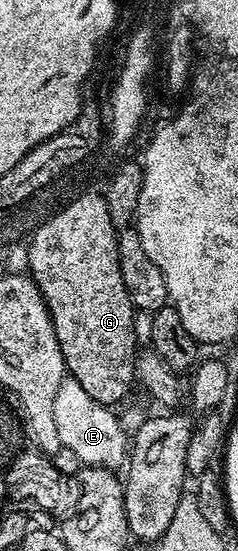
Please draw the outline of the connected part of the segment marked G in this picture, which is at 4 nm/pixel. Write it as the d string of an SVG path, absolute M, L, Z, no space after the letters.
M81 199L76 201L76 205L66 210L66 215L51 217L35 230L35 237L28 244L27 251L30 251L26 255L26 263L30 266L28 274L34 280L34 284L40 289L40 293L46 302L46 307L50 311L50 320L56 329L56 341L60 341L60 353L66 362L69 378L79 382L81 388L94 401L105 405L115 405L114 403L120 402L129 393L130 382L133 384L136 379L134 373L134 361L136 358L136 350L134 351L134 315L136 316L136 308L134 302L128 297L128 289L124 289L124 281L120 273L120 261L118 260L118 238L114 232L110 210L107 207L102 207L102 203L98 203L98 199Z

